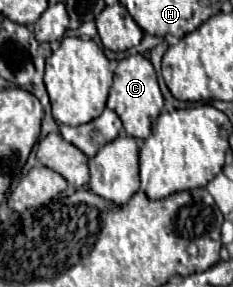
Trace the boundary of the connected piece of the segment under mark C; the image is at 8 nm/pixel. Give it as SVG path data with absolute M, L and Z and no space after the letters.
M130 55L118 61L118 67L114 71L114 85L108 95L108 109L112 109L120 117L124 131L130 137L146 139L152 133L152 123L160 115L162 107L164 107L164 97L160 93L152 63L144 55Z

